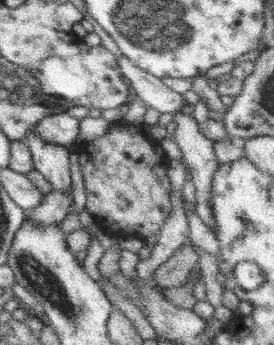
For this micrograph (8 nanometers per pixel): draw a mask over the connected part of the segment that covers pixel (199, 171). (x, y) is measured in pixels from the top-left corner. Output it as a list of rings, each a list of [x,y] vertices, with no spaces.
[[[182,110],[173,114],[173,122],[176,124],[176,130],[173,132],[174,142],[178,144],[182,156],[184,156],[185,164],[190,169],[190,179],[194,183],[195,191],[195,213],[201,218],[202,222],[211,230],[214,230],[214,216],[212,216],[212,206],[210,206],[210,193],[212,193],[212,178],[214,172],[218,169],[218,159],[214,154],[213,141],[206,138],[200,130],[198,123],[193,115]]]

